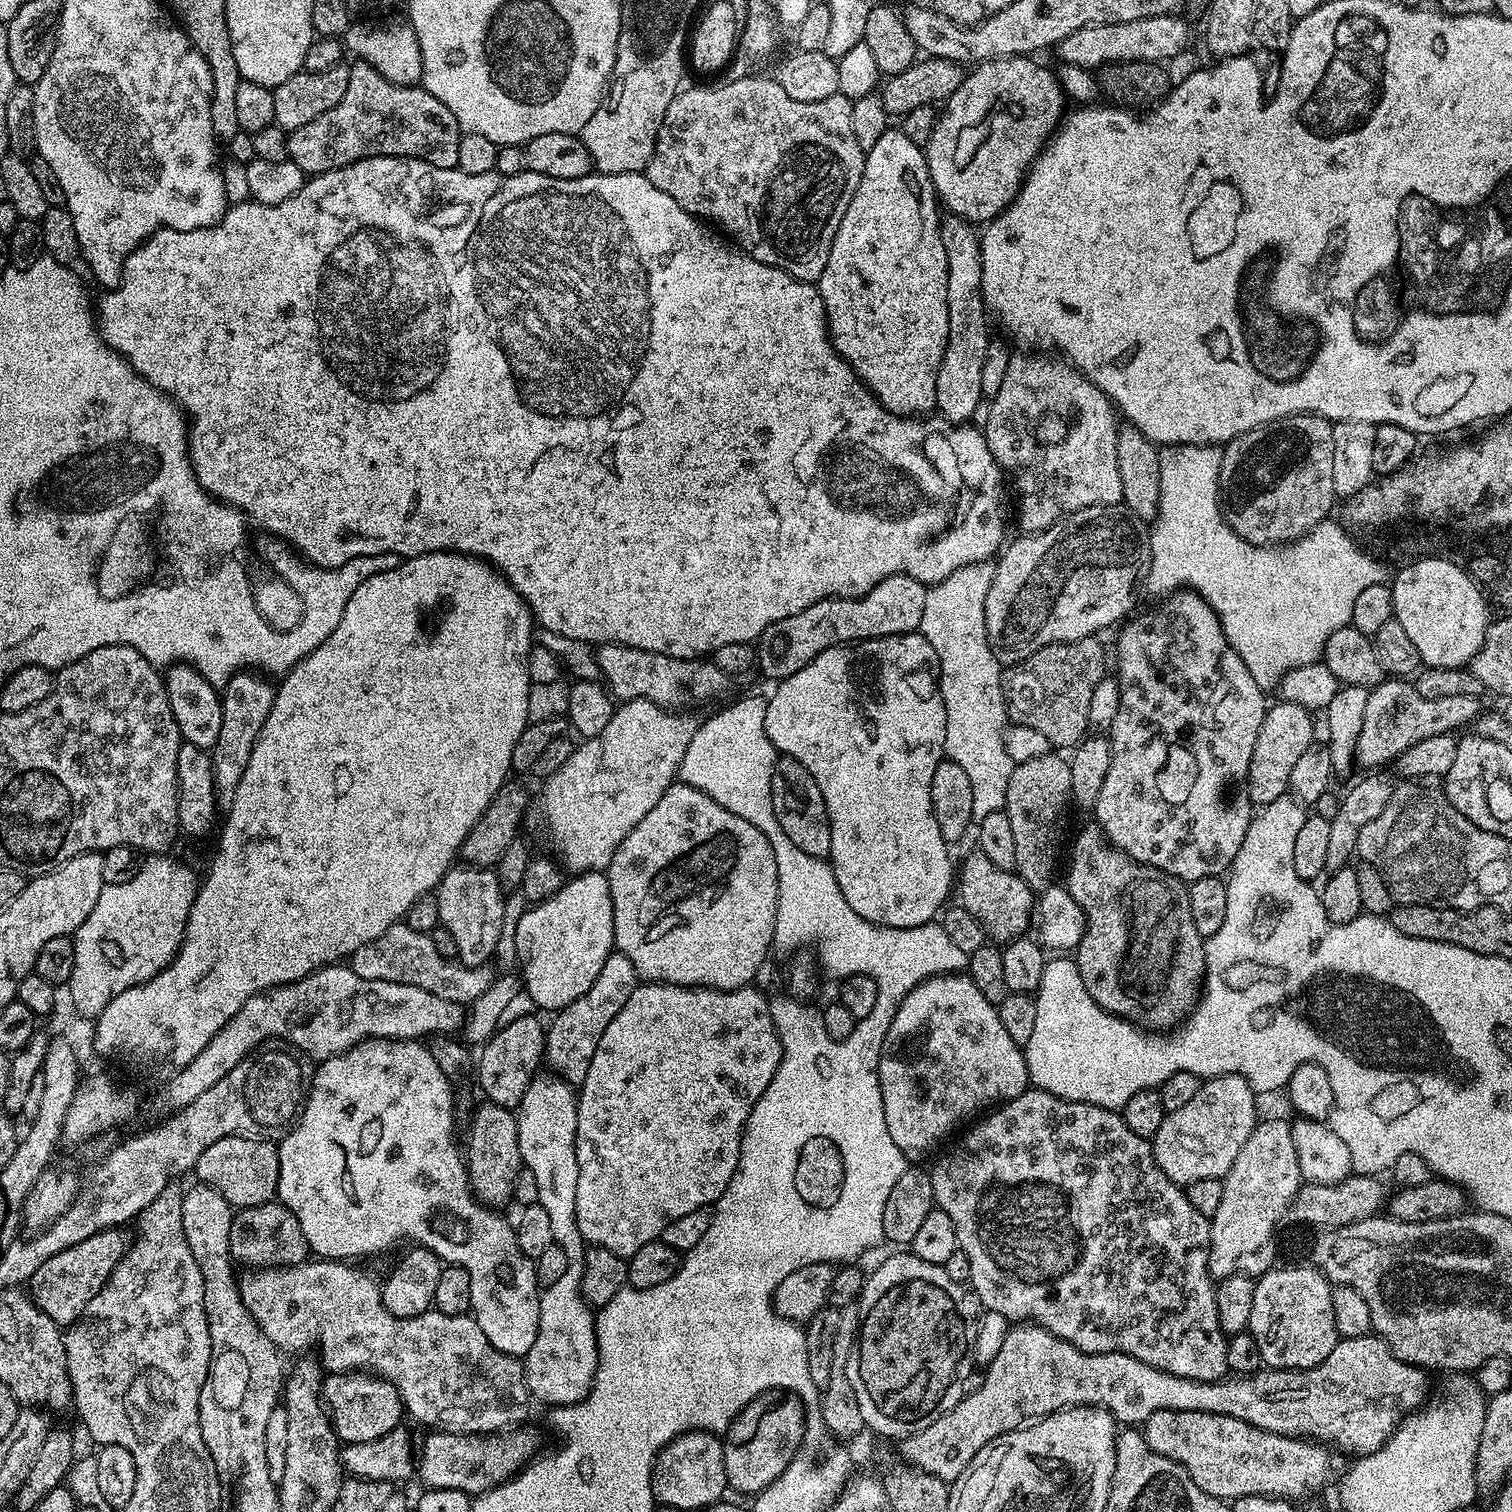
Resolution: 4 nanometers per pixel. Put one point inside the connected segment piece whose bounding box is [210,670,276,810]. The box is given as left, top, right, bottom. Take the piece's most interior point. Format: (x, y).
(246, 700)

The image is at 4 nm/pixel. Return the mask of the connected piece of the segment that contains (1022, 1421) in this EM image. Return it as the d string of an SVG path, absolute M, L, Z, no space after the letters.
M1020 1322L1009 1328L1012 1329L996 1348L996 1357L988 1364L984 1381L963 1396L954 1410L942 1414L934 1426L926 1426L926 1430L918 1430L918 1434L903 1437L899 1441L900 1452L904 1455L901 1456L903 1463L954 1482L966 1470L966 1466L970 1466L974 1454L978 1454L987 1444L1002 1434L1023 1428L1025 1424L1063 1408L1105 1408L1124 1426L1143 1425L1150 1414L1158 1410L1222 1414L1238 1418L1250 1426L1258 1426L1263 1432L1307 1438L1328 1446L1337 1444L1342 1451L1353 1452L1353 1457L1359 1458L1378 1451L1392 1433L1429 1399L1429 1373L1401 1360L1388 1343L1375 1334L1337 1340L1334 1350L1330 1350L1324 1361L1313 1368L1259 1370L1252 1375L1232 1374L1223 1380L1202 1382L1178 1378L1121 1352L1083 1352L1070 1342L1050 1334L1039 1324Z

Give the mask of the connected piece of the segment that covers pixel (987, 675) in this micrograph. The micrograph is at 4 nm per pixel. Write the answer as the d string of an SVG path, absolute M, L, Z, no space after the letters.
M989 561L974 563L956 570L942 583L931 585L926 594L926 607L922 609L922 622L919 626L920 635L934 646L934 654L938 654L940 663L940 693L946 706L946 742L944 755L949 760L958 762L962 770L970 778L970 787L974 794L973 821L986 818L986 814L994 814L1004 807L1006 786L1010 782L1010 774L1014 767L1008 747L1004 745L1006 725L1010 717L1004 698L1002 683L1002 665L994 658L990 650L990 642L986 634L986 594L993 581L995 565Z

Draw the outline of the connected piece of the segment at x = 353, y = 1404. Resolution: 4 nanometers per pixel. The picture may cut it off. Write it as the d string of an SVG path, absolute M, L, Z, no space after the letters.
M364 1370L325 1375L322 1395L332 1429L344 1444L374 1442L374 1438L390 1434L390 1430L401 1427L400 1415L403 1417L406 1412L396 1387L388 1380Z

